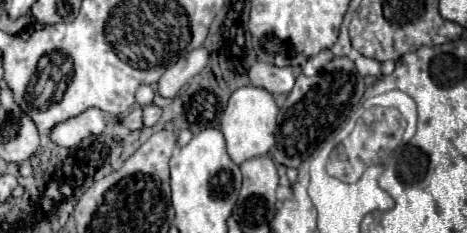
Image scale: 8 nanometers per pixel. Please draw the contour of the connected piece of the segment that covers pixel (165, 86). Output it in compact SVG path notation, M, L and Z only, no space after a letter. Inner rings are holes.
M200 46L194 52L188 52L184 58L180 58L174 66L170 66L162 78L158 80L158 92L164 98L174 98L176 92L198 72L202 72L202 68L206 68L210 58L210 52Z

